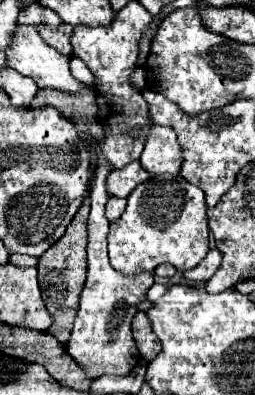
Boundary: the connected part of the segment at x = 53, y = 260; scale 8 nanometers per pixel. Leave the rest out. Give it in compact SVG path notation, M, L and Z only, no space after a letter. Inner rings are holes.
M86 192L82 206L76 212L76 216L72 218L72 222L68 224L64 236L58 242L54 242L44 252L44 256L38 258L38 282L40 282L40 288L42 288L44 304L46 304L48 312L54 316L54 324L52 324L52 328L48 328L48 332L52 332L52 336L56 336L62 344L68 342L68 330L72 330L76 308L78 308L78 298L80 298L80 292L82 292L82 286L84 286L88 212L90 212L90 194Z

